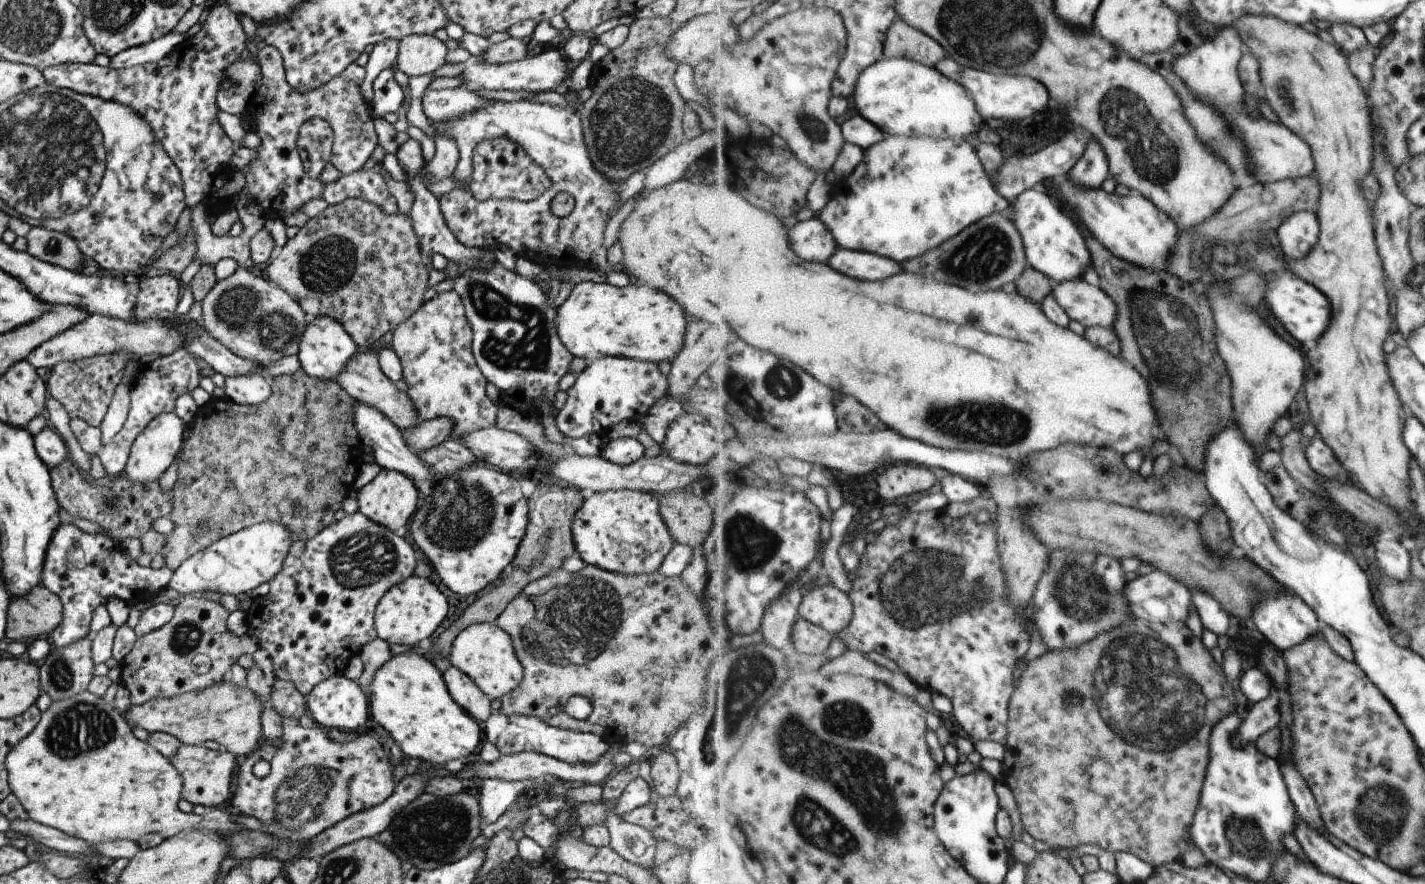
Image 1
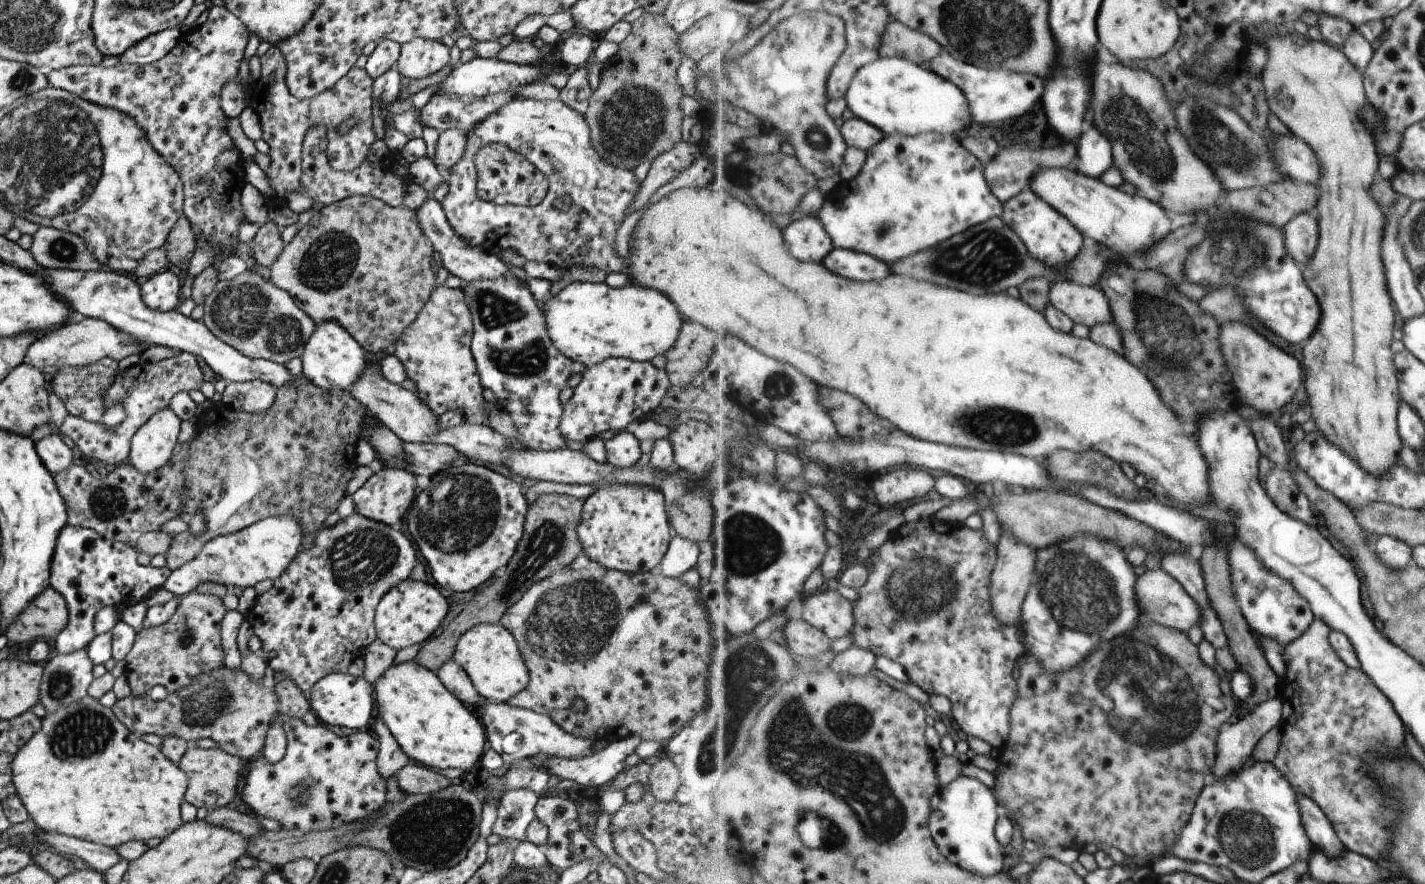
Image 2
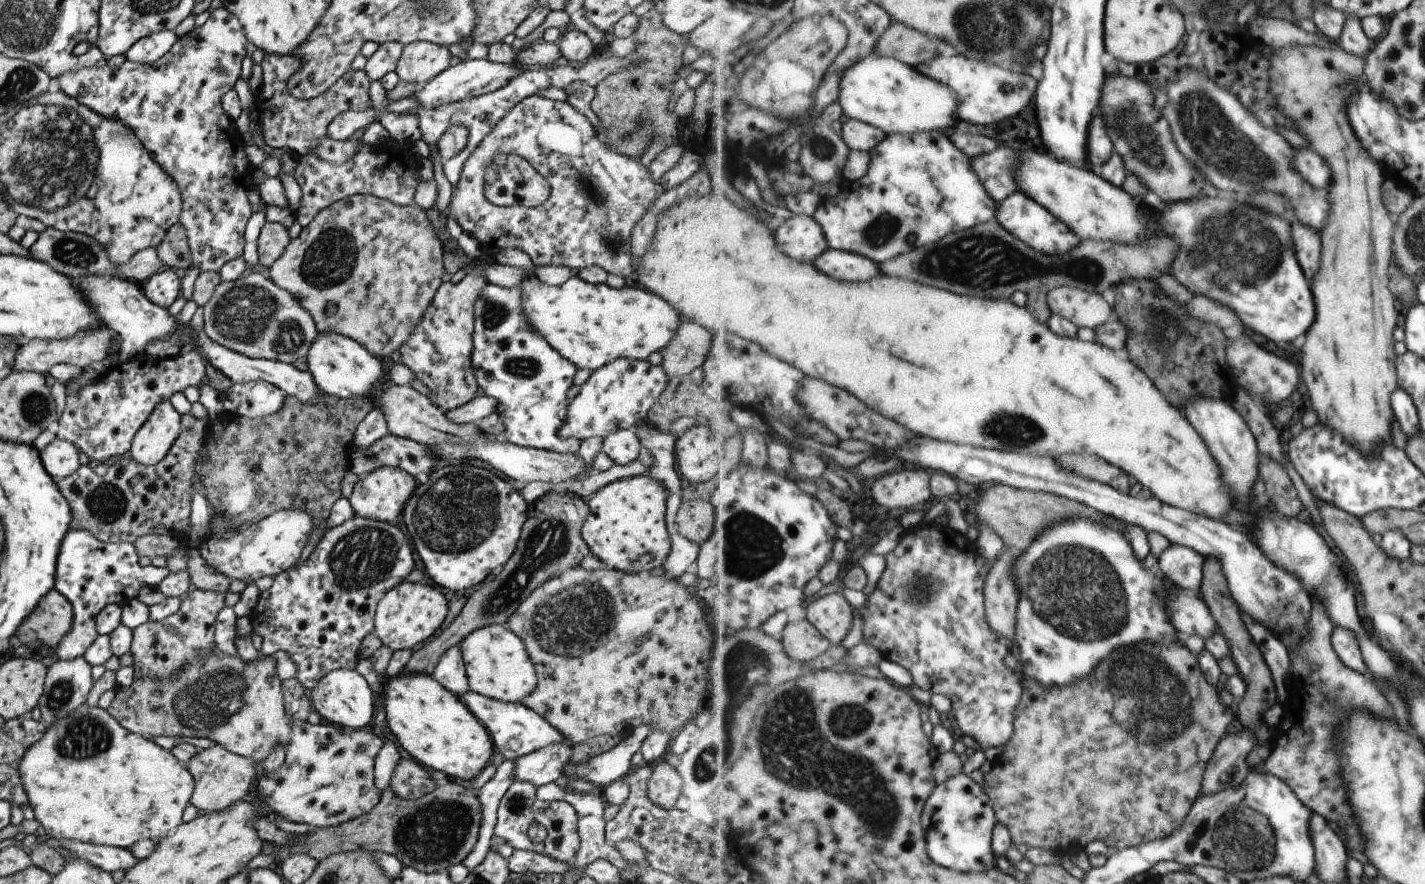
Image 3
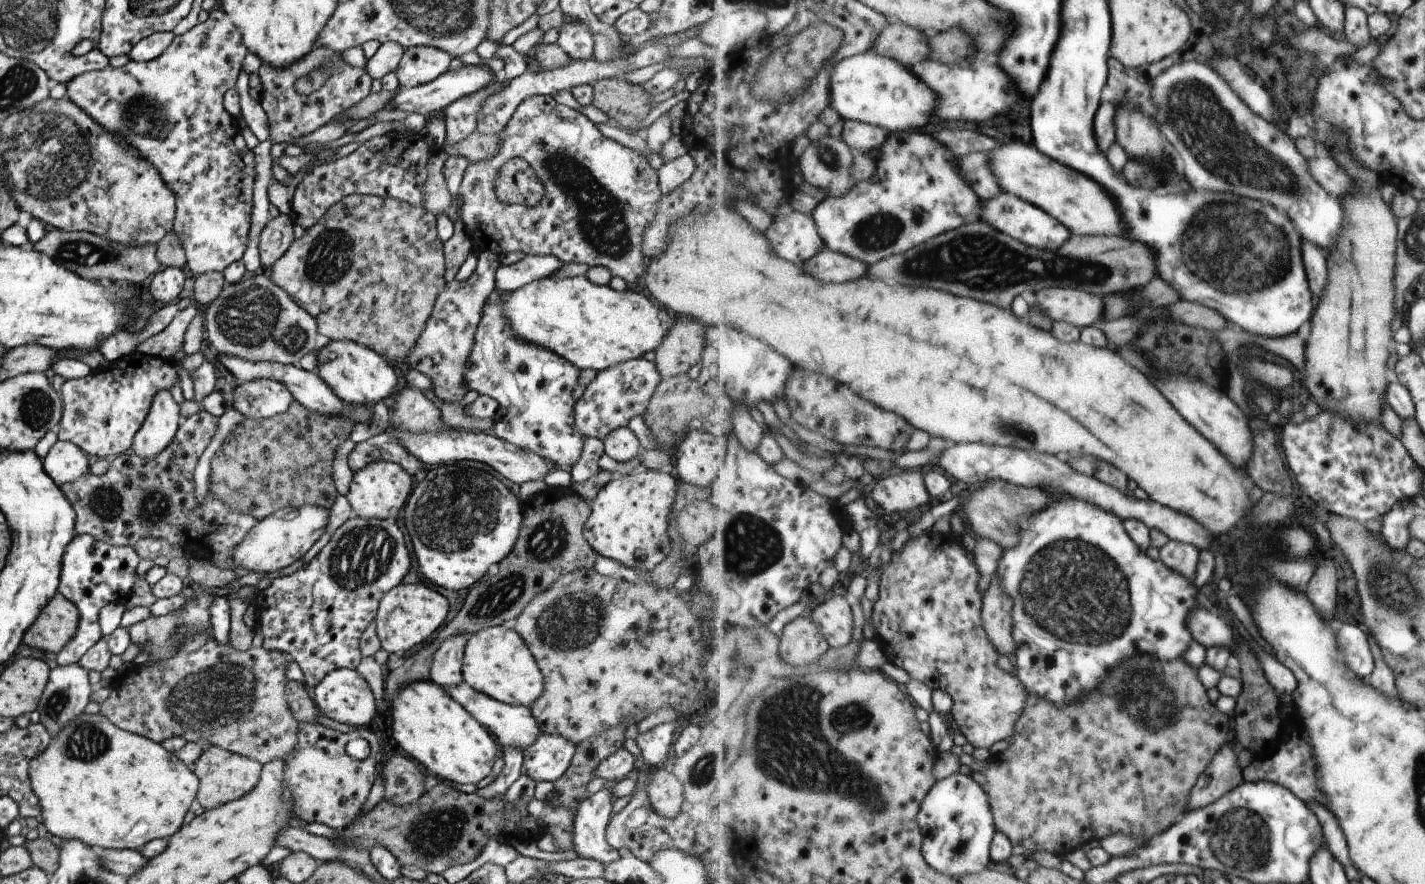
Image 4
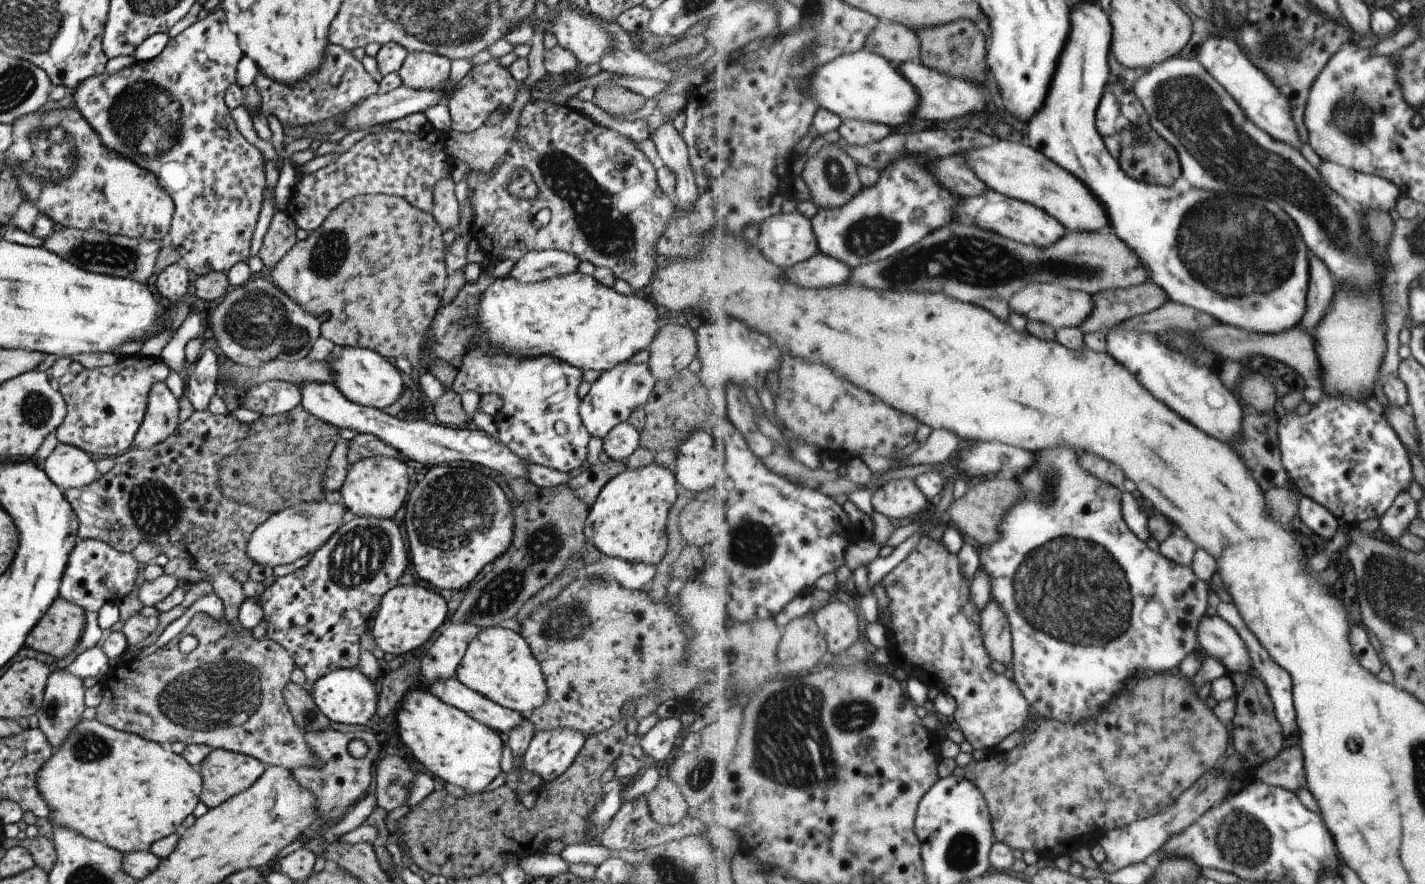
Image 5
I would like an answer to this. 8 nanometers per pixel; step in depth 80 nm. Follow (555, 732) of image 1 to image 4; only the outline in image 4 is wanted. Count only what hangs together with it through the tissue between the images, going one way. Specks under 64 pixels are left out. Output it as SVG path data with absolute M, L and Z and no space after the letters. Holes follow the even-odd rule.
M463 682L454 687L445 689L445 692L458 702L483 728L486 728L495 738L500 751L506 749L509 743L513 743L517 749L523 751L535 742L535 739L543 734L531 716L530 709L526 706L511 706L494 698L489 698L486 694L473 690L467 683Z

